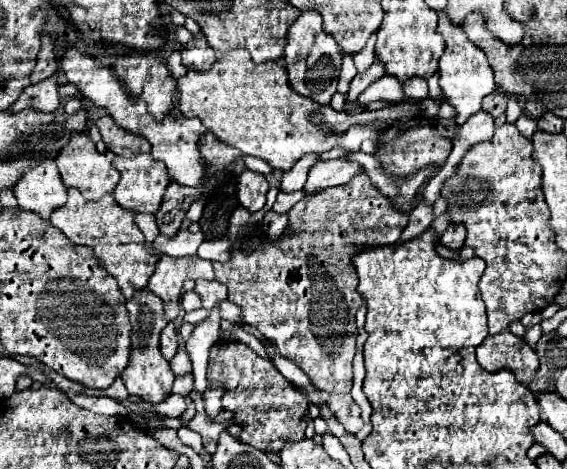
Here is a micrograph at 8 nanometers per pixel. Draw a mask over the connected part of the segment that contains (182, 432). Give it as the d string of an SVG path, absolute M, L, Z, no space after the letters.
M181 427L181 429L177 429L177 435L179 435L179 439L181 439L185 445L189 445L195 453L201 453L201 451L203 451L203 441L201 441L201 435L199 435L199 433L195 433L195 431L187 429L187 427Z

